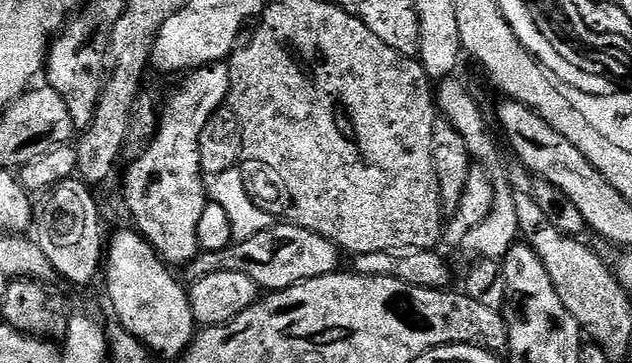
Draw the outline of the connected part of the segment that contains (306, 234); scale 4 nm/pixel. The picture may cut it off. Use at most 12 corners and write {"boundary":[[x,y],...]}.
{"boundary":[[274,224],[227,250],[199,253],[185,281],[244,272],[277,292],[339,269],[339,247]]}

